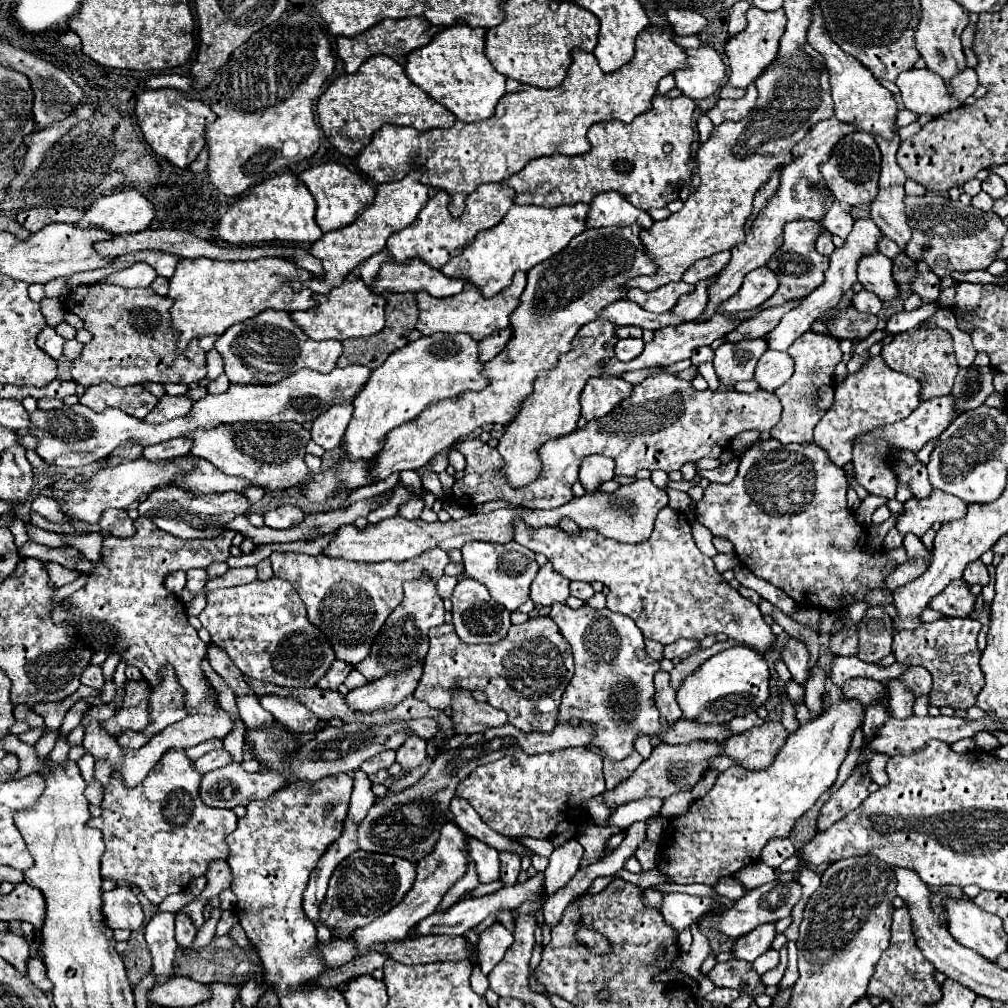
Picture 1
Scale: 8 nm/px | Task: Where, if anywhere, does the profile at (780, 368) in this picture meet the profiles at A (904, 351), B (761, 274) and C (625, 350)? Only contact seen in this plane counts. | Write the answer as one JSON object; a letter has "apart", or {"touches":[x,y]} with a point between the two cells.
{"A":"apart","B":"apart","C":"apart"}

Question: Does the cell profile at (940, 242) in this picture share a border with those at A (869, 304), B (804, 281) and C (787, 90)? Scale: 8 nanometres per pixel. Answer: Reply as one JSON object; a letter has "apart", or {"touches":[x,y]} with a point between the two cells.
{"A":"apart","B":"apart","C":"apart"}

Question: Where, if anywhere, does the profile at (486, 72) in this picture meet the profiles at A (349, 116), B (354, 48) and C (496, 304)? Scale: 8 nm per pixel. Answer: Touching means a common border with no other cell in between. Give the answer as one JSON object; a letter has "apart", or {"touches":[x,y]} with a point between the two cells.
{"A":{"touches":[428,93]},"B":{"touches":[422,46]},"C":"apart"}

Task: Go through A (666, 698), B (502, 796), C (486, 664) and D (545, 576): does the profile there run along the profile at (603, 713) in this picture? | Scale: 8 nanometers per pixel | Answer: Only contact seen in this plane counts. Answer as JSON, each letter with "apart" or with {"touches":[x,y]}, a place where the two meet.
{"A":{"touches":[654,694]},"B":{"touches":[595,750]},"C":{"touches":[573,663]},"D":{"touches":[557,602]}}

